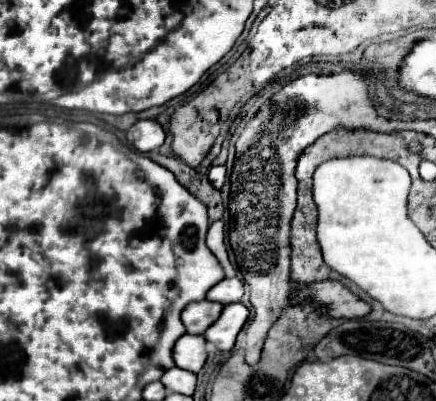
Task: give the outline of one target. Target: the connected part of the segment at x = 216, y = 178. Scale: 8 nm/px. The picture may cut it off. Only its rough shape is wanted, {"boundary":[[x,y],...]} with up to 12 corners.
{"boundary":[[225,166],[209,170],[209,182],[219,190],[225,182]]}

